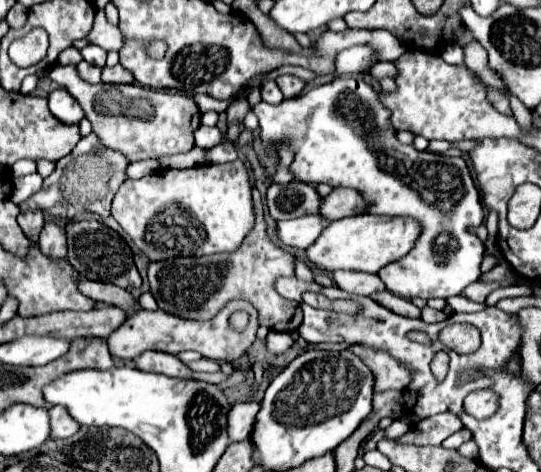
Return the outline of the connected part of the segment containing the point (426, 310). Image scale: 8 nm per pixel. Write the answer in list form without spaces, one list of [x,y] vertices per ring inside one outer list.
[[[425,306],[422,309],[421,319],[426,323],[432,324],[436,322],[440,322],[448,318],[443,311],[436,311],[428,306]]]

